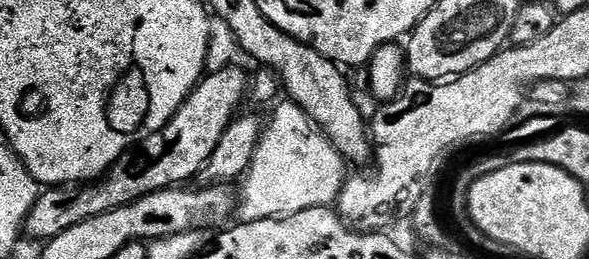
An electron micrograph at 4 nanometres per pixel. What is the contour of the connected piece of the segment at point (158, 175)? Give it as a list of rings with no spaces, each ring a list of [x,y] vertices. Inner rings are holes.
[[[238,64],[211,69],[184,100],[176,116],[172,116],[172,120],[160,128],[160,132],[141,143],[137,152],[123,154],[122,159],[101,178],[89,184],[43,189],[26,217],[25,233],[49,240],[84,220],[92,220],[92,216],[124,208],[145,194],[169,190],[171,186],[181,186],[194,180],[190,178],[201,175],[209,166],[212,152],[216,152],[216,144],[220,144],[220,136],[224,136],[226,129],[243,109],[241,106],[245,98],[248,98],[248,74],[246,78]]]

